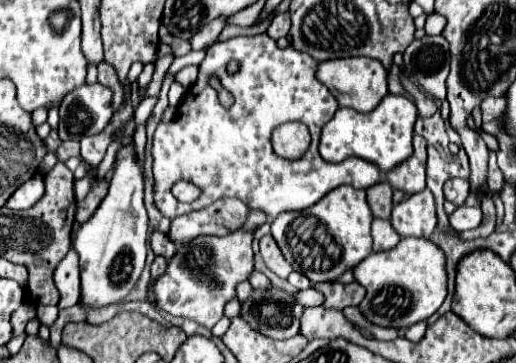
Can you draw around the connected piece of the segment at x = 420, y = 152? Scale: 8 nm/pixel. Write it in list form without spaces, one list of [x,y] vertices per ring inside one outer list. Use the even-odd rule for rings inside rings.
[[[413,135],[413,155],[401,167],[389,171],[387,181],[403,191],[405,195],[413,195],[425,189],[425,163],[427,163],[427,149],[425,139],[421,135]]]

